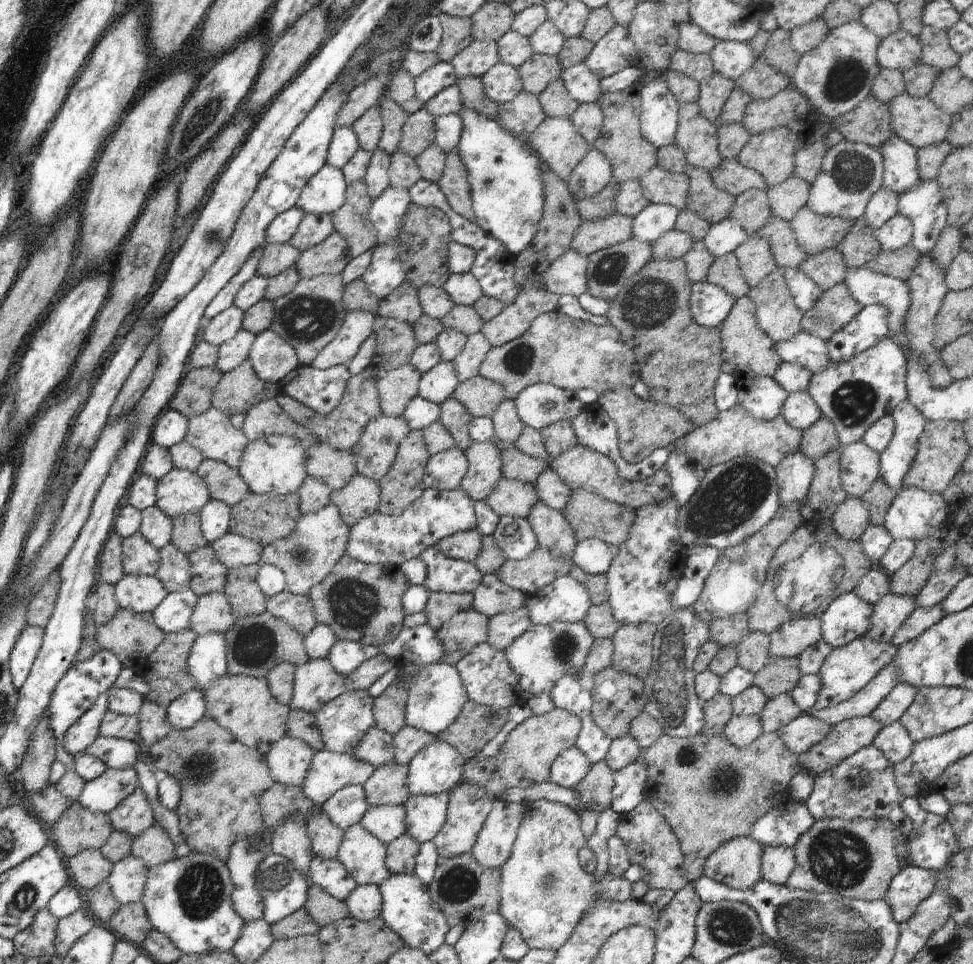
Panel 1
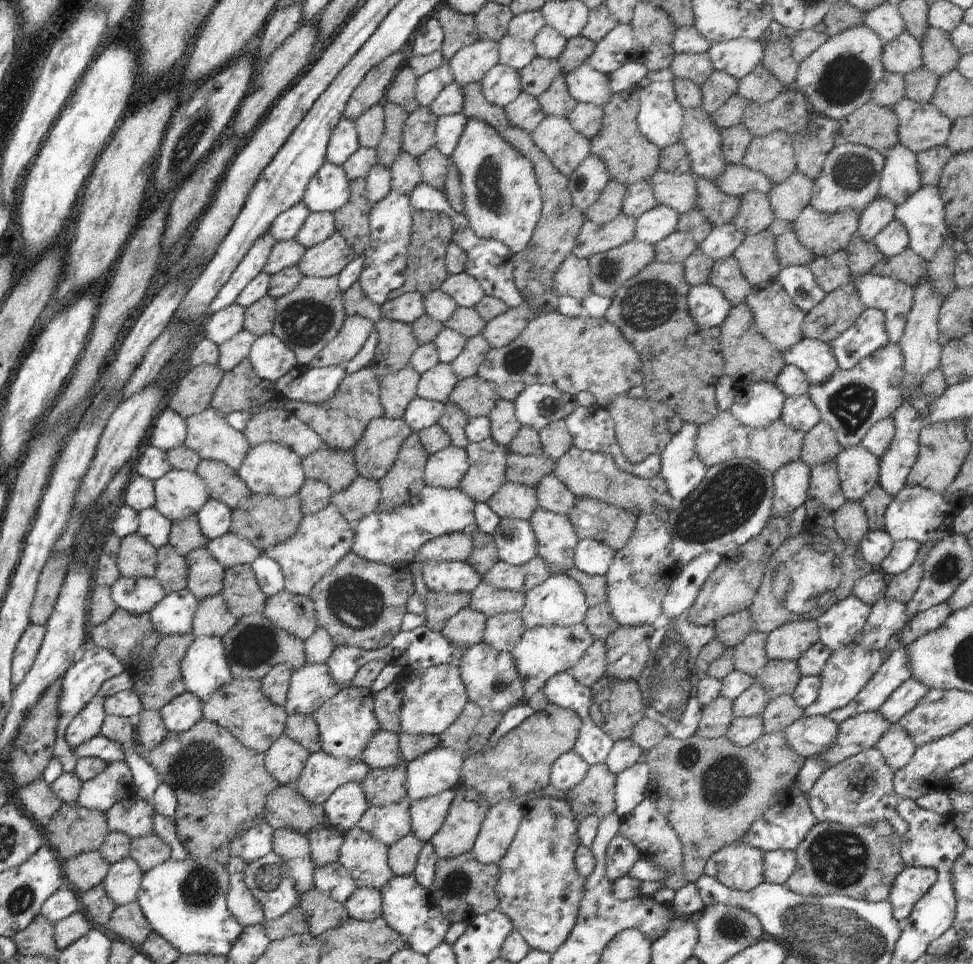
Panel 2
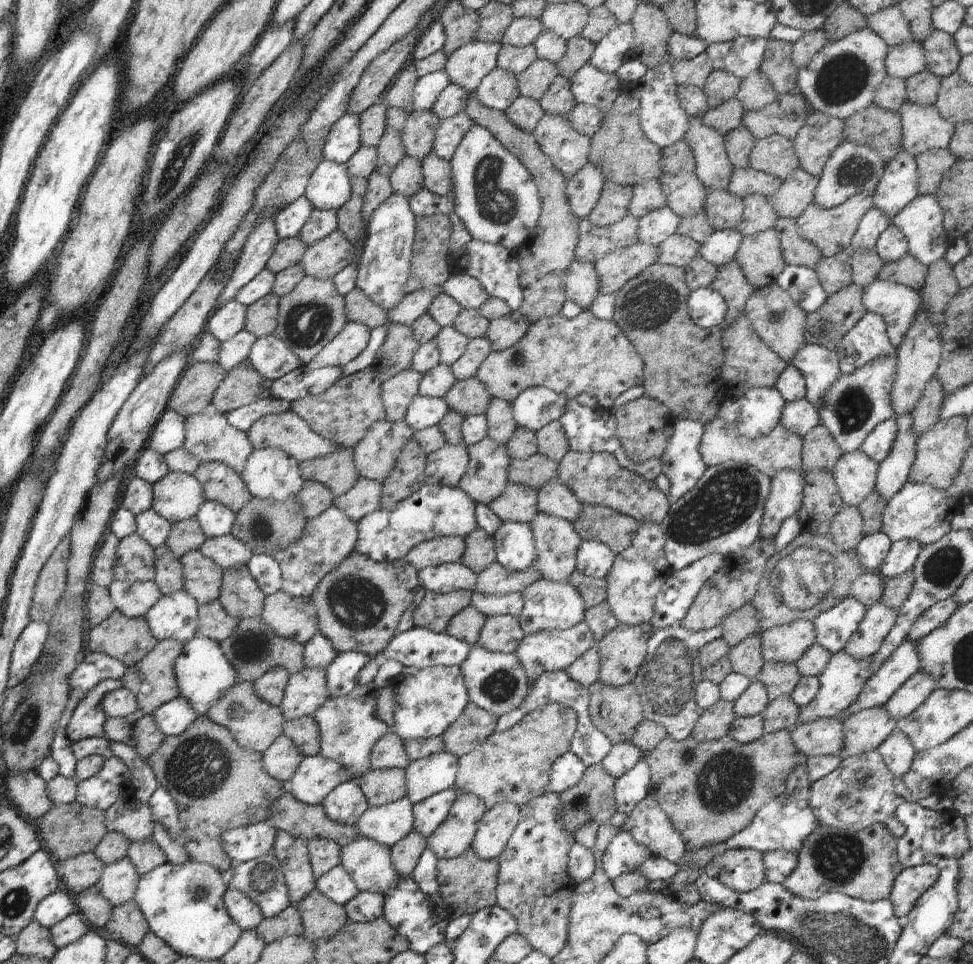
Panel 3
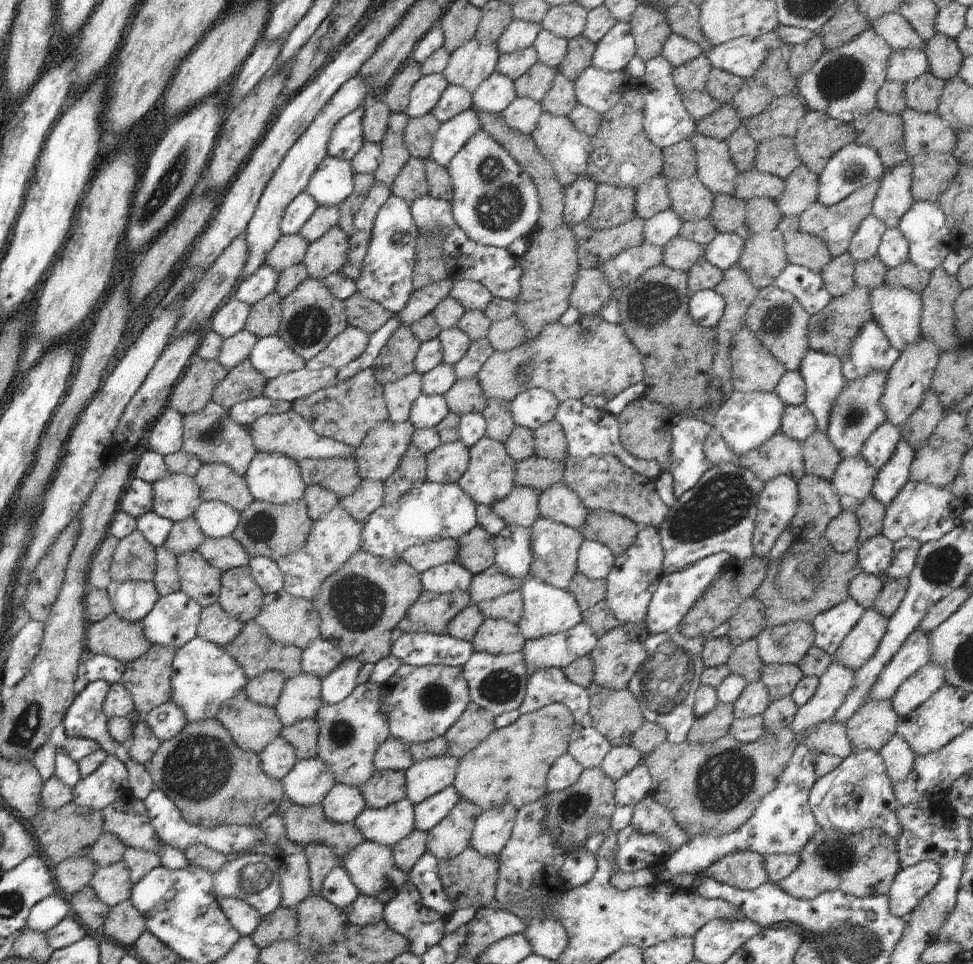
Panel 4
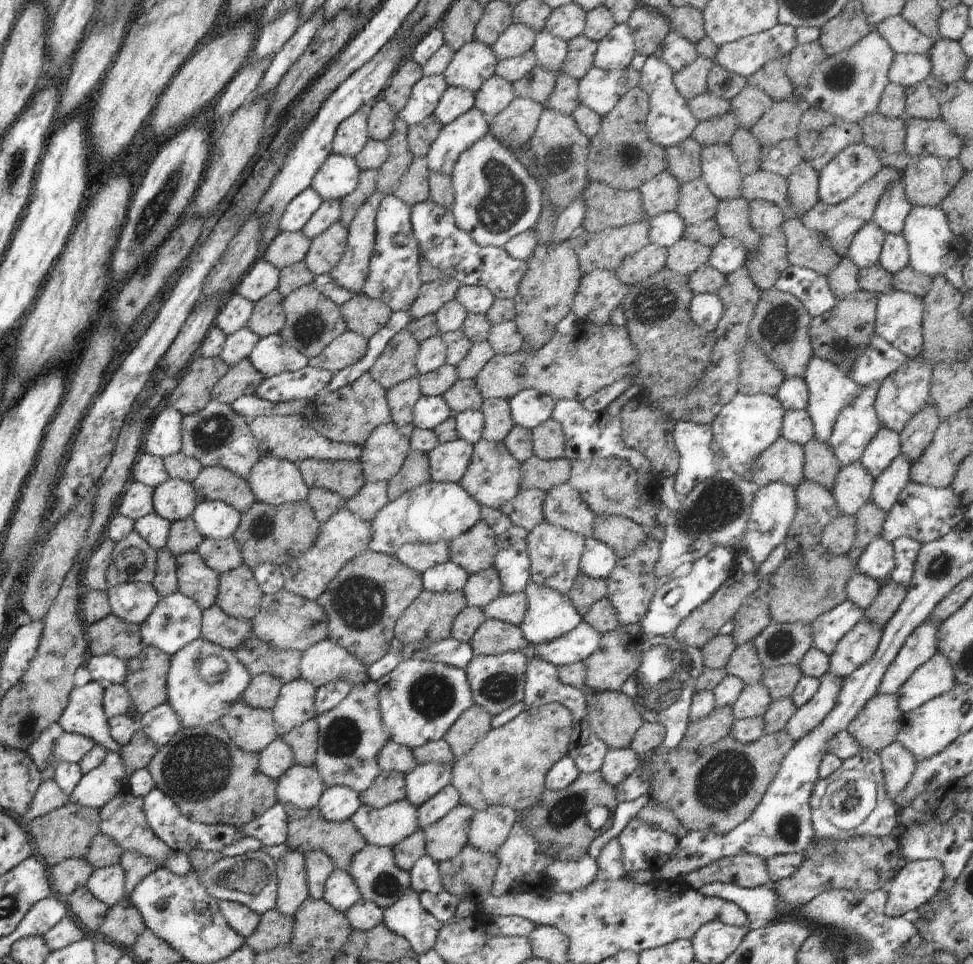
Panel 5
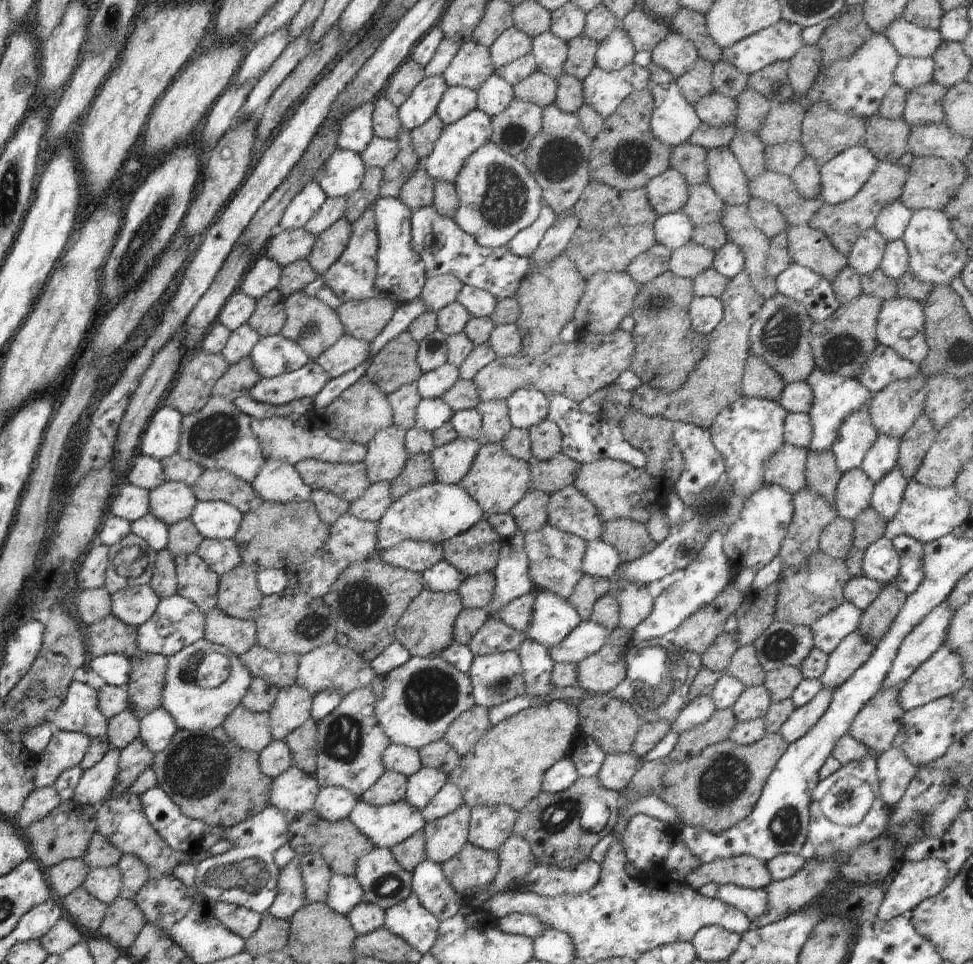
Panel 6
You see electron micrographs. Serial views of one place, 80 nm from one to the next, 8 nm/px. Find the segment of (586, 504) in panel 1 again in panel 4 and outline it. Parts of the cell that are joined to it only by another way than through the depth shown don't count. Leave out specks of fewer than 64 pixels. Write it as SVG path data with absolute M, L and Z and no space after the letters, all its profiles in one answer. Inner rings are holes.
M588 510L585 525L578 531L584 539L597 540L604 546L609 546L614 556L617 557L632 546L641 528L642 526L637 525L633 520L619 514L610 511Z

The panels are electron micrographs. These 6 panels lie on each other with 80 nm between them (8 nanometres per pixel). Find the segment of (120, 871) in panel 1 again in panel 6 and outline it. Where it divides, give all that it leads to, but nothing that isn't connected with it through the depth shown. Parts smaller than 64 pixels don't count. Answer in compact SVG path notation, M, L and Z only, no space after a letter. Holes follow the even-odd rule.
M117 865L113 867L91 867L83 886L95 899L111 905L121 896L122 875Z

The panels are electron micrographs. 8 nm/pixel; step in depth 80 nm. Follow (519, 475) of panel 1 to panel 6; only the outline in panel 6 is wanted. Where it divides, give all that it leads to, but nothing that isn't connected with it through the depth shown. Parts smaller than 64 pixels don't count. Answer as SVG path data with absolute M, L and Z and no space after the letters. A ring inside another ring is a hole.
M561 452L548 461L540 461L533 457L529 466L532 474L530 491L542 491L552 495L574 484L581 465Z

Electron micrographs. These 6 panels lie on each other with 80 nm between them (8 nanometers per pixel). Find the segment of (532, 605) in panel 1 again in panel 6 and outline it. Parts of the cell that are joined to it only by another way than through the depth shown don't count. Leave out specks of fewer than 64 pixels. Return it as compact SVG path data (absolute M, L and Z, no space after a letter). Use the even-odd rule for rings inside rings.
M537 591L534 596L532 620L524 635L546 648L558 648L560 642L581 624L580 616L567 600L552 592Z

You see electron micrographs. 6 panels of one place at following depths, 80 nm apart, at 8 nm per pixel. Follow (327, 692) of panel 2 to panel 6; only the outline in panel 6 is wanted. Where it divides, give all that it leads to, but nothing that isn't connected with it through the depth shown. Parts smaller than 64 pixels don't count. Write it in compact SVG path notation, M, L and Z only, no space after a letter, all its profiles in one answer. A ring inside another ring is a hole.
M298 683L281 688L269 712L269 725L274 739L284 741L293 730L311 718L313 696Z

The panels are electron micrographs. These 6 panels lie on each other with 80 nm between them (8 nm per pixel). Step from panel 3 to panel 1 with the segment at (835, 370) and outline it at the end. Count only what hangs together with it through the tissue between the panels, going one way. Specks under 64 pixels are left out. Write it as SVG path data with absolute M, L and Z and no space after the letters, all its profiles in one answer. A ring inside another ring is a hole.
M802 328L790 340L775 343L775 351L781 362L799 364L813 374L825 369L831 361L826 341Z

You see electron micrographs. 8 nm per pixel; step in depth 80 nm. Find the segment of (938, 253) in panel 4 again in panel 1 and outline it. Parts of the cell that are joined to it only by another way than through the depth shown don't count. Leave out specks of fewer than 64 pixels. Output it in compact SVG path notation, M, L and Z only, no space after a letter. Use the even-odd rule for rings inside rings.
M937 179L918 181L912 188L897 196L897 205L900 214L903 214L913 226L912 244L923 255L930 253L936 244L938 235L947 225L947 206L943 203L943 194Z

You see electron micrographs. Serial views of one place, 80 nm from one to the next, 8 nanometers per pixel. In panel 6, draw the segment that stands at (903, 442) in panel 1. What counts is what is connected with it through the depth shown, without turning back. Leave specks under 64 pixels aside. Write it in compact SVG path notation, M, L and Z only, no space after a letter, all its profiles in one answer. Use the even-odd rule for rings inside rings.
M896 465L882 480L874 484L870 507L882 516L884 522L896 516L909 482Z

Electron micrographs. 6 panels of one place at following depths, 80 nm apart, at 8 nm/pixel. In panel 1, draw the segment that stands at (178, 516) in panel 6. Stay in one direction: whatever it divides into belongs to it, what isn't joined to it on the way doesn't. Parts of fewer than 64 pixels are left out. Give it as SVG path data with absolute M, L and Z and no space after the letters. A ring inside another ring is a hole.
M172 469L157 480L156 504L170 518L198 512L209 500L210 491L195 472Z

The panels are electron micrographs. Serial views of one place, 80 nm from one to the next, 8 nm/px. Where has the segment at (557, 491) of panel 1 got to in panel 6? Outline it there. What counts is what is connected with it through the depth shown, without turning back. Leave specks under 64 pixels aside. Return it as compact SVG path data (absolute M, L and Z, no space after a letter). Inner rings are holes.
M572 486L550 495L548 525L582 538L587 543L602 541L604 521L594 504Z

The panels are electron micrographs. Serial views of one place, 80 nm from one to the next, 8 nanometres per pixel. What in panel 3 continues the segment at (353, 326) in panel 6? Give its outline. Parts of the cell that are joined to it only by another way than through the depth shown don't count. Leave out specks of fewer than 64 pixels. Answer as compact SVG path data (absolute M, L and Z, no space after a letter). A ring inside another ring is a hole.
M354 287L344 298L348 321L361 322L369 329L383 327L389 322L386 310L374 304L360 288Z

